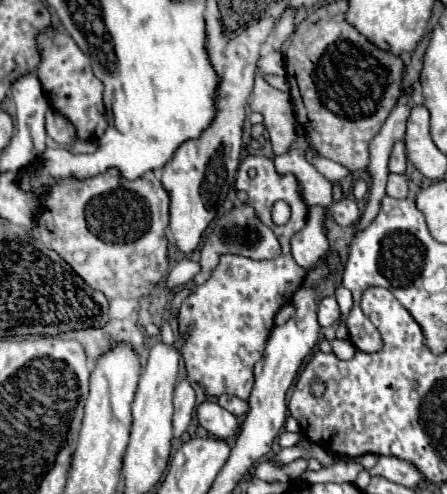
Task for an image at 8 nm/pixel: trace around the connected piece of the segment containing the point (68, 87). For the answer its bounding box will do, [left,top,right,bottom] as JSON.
[36,28,108,140]

